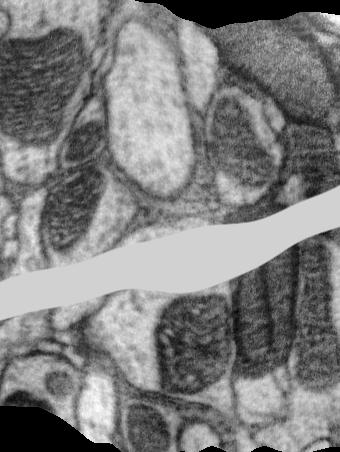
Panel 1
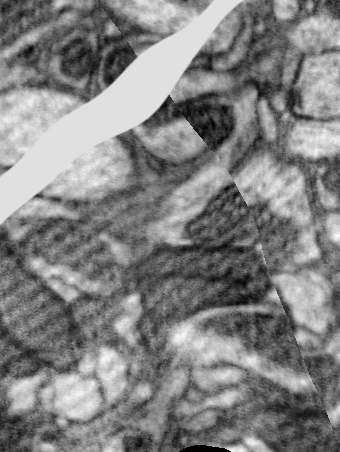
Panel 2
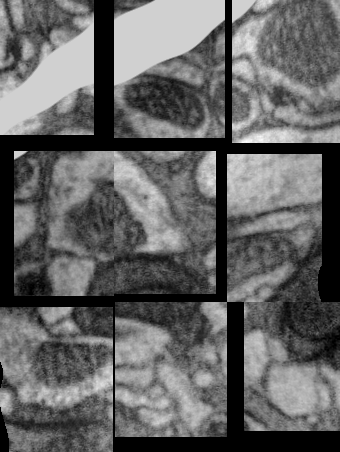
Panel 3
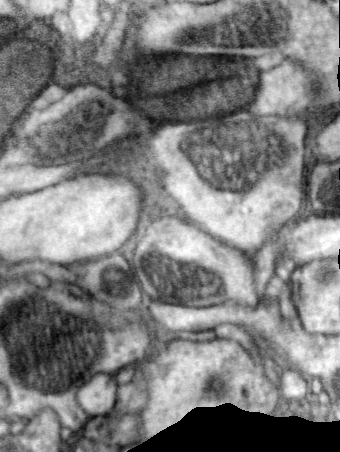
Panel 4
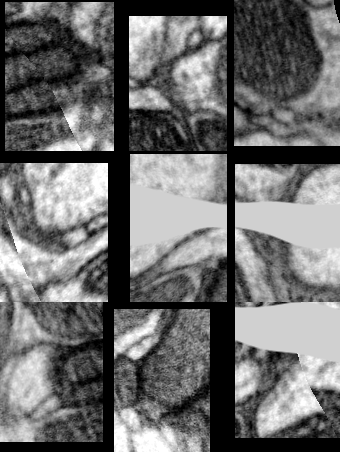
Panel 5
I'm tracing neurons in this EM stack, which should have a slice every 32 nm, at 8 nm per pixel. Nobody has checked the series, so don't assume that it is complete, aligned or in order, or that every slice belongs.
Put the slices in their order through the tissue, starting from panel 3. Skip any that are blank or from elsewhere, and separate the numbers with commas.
3, 2, 4, 5, 1

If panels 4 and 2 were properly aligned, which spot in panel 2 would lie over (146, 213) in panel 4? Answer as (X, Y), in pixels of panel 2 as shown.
(146, 164)

